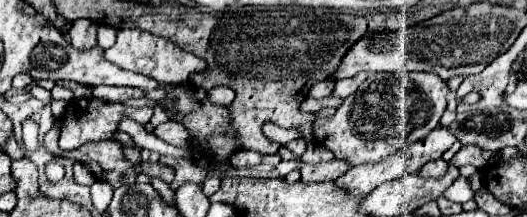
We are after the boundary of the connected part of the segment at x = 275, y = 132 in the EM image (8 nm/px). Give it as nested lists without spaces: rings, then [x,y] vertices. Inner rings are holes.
[[[267,122],[263,126],[263,133],[267,138],[279,143],[280,145],[284,145],[293,139],[302,137],[297,129],[281,128],[271,122]]]

